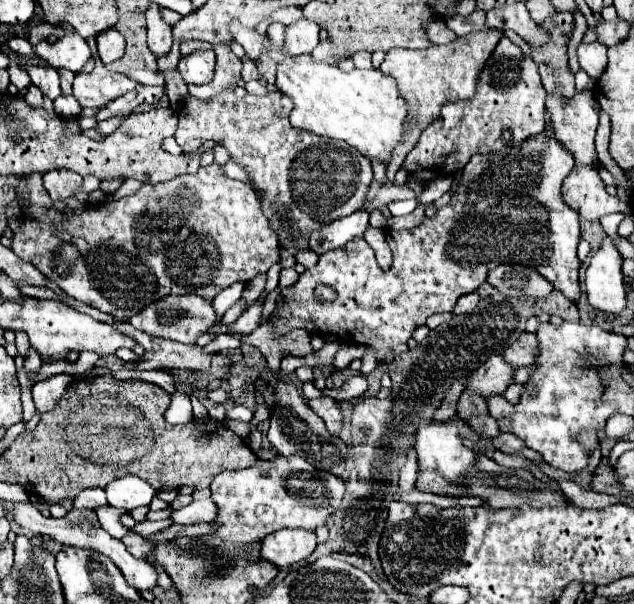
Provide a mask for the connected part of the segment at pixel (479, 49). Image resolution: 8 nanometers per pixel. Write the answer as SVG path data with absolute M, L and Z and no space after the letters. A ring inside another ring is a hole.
M487 29L487 31L479 31L479 33L469 33L447 45L433 45L425 51L393 49L385 55L385 61L381 63L379 69L385 75L393 75L397 79L401 97L409 103L409 121L407 121L407 129L405 129L405 141L393 153L393 163L387 167L389 169L387 181L395 181L395 173L397 173L397 169L401 169L407 153L413 149L413 145L417 143L423 129L439 117L441 107L445 103L471 99L475 95L479 73L485 67L487 59L491 57L491 53L497 47L501 37L503 37L501 31Z

